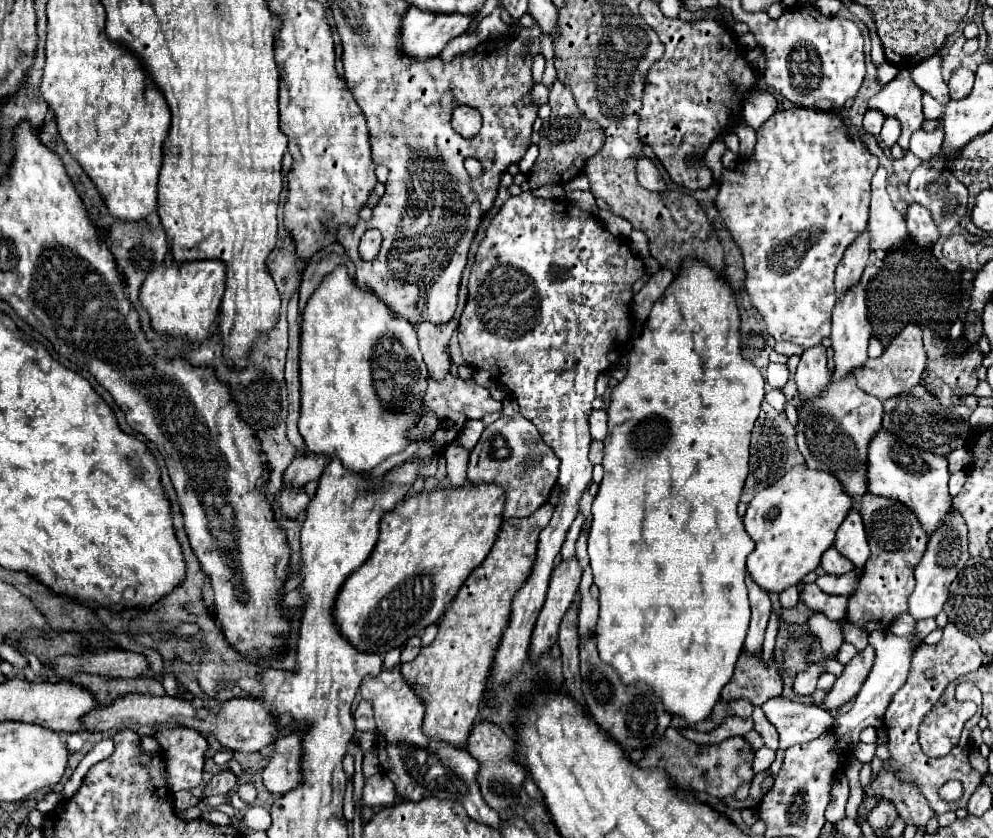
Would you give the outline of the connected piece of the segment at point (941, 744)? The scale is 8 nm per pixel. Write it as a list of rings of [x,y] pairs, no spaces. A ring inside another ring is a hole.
[[[951,682],[945,688],[945,694],[939,698],[937,706],[925,714],[919,726],[919,744],[929,758],[941,758],[949,754],[959,742],[965,722],[977,712],[975,702],[955,700],[955,686],[957,682]]]

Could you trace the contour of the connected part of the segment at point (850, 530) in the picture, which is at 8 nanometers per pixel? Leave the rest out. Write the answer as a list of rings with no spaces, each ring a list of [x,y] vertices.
[[[851,510],[849,516],[843,520],[843,526],[837,530],[833,548],[843,554],[847,560],[853,562],[853,566],[863,568],[869,558],[869,546],[865,528],[861,522],[861,514],[857,510]]]

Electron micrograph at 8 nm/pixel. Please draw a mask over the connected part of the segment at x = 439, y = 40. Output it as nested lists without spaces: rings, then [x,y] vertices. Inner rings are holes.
[[[411,6],[403,18],[403,48],[407,58],[439,56],[449,40],[465,34],[473,18],[465,14],[425,14]]]

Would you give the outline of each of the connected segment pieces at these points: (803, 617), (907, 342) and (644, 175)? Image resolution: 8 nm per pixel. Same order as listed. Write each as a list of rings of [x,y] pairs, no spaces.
[[[799,602],[793,608],[783,608],[781,610],[781,620],[785,624],[807,624],[807,620],[813,616],[813,610],[809,606],[805,606],[803,602]]]
[[[907,324],[903,332],[891,340],[891,344],[885,348],[885,352],[879,358],[875,360],[869,358],[865,366],[861,366],[861,370],[853,370],[853,374],[857,378],[857,386],[863,392],[877,396],[879,400],[887,400],[917,386],[921,382],[925,366],[927,366],[927,354],[921,340],[921,328],[917,324]]]
[[[641,152],[641,158],[637,158],[637,182],[651,192],[665,190],[665,182],[661,178],[659,170],[643,152]]]

